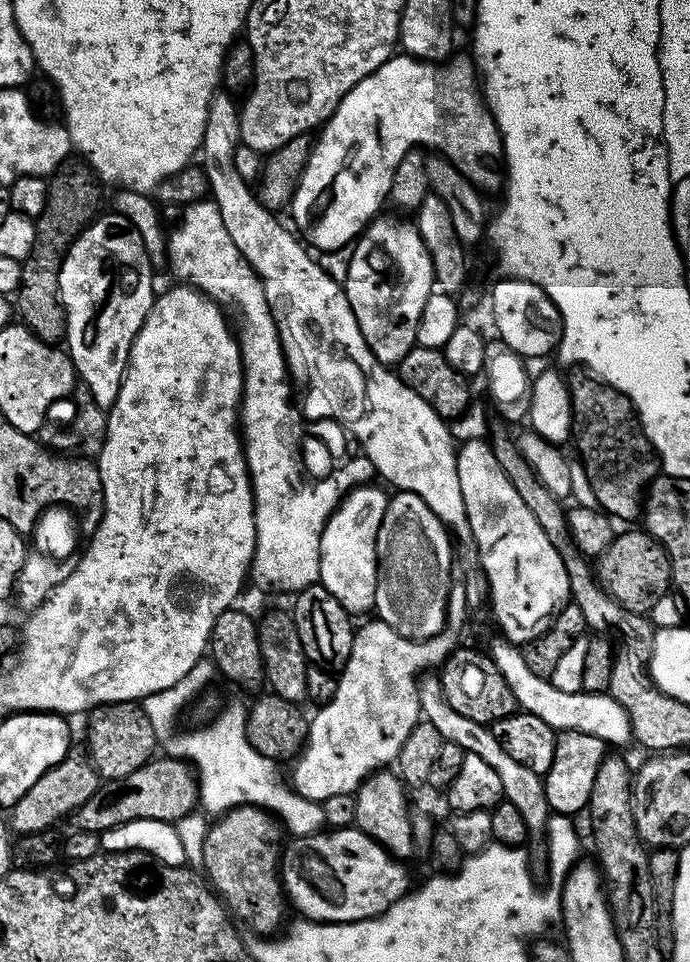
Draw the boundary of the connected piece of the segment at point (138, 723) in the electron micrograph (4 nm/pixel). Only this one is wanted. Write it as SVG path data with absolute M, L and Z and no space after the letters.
M127 700L113 704L100 704L97 708L91 709L88 718L88 749L86 752L101 781L123 782L130 774L134 774L134 770L138 770L145 762L153 759L158 741L154 727L150 724L140 702Z

